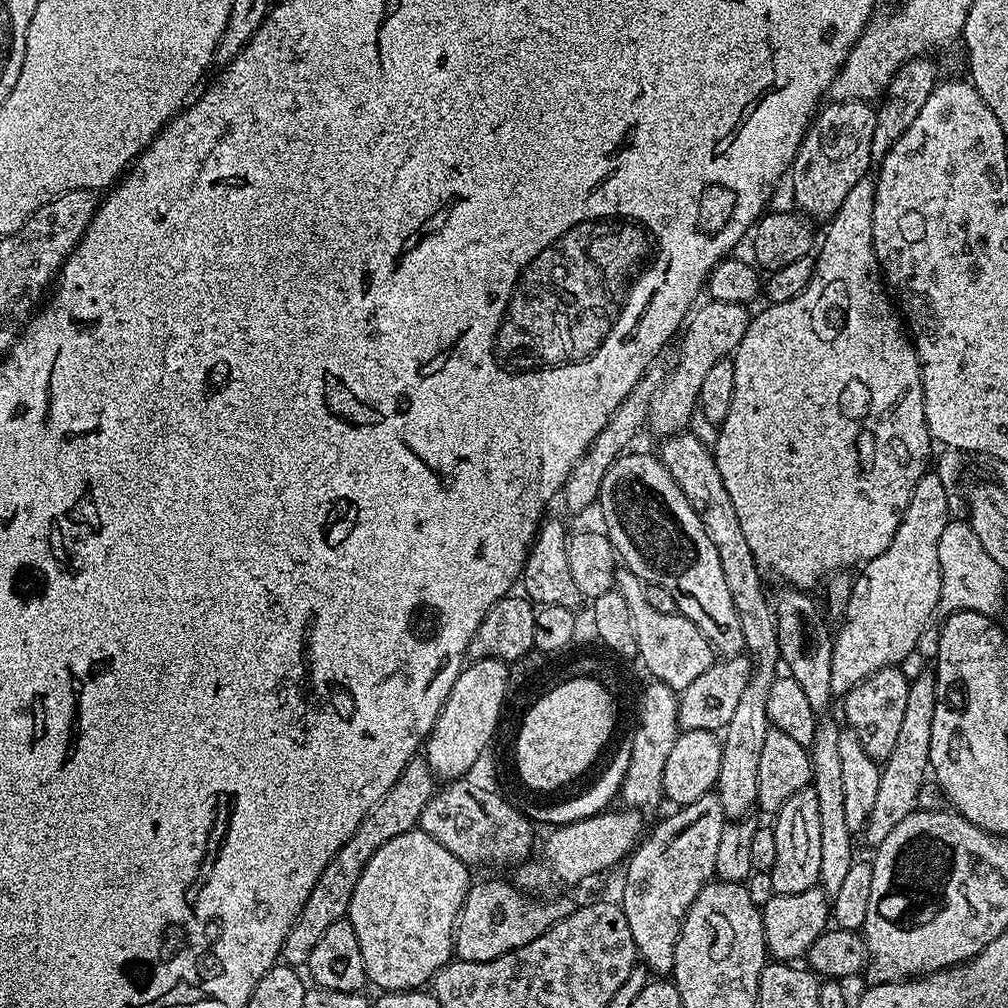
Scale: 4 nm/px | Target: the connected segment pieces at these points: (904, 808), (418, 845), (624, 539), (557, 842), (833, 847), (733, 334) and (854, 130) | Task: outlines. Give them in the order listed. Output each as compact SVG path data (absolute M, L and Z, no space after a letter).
M933 671L920 673L909 681L905 717L902 718L901 729L898 730L894 748L884 761L880 771L878 793L874 807L867 819L862 839L877 848L886 840L891 830L902 822L906 815L917 809L918 796L931 767L929 762L930 735L933 729L934 706L937 704L936 675Z
M413 830L390 838L386 846L378 846L374 858L366 862L362 878L354 888L346 919L352 923L364 963L364 975L385 992L411 992L425 987L442 966L454 956L456 922L464 900L468 897L469 865L463 864L442 842L434 842L430 834Z
M631 452L620 455L610 466L610 470L606 470L598 501L600 516L604 519L603 531L616 548L617 557L622 561L623 567L633 572L645 585L657 584L670 590L677 613L694 622L694 626L702 630L717 653L743 653L745 647L738 610L734 606L734 598L730 598L726 574L722 574L722 562L718 562L718 550L714 542L710 542L710 534L706 534L698 514L694 514L694 506L686 502L686 494L678 490L678 482L670 478L660 459L655 455L643 456L640 452Z
M605 810L584 820L572 821L551 829L552 832L544 840L544 861L541 864L528 862L519 869L520 880L518 884L524 890L536 890L539 884L548 880L548 875L561 880L564 884L576 884L595 872L604 872L612 868L616 863L623 861L635 849L641 839L640 816L636 810L623 810L624 812L612 812Z
M821 719L816 725L814 742L810 746L812 757L810 786L816 791L818 798L818 830L822 834L822 870L819 887L823 888L829 897L838 894L850 866L854 863L852 856L854 834L850 826L846 826L846 806L842 806L842 758L838 758L840 733L841 729L836 728L834 721Z
M709 299L707 303L701 303L691 313L682 332L684 341L680 344L680 357L677 358L672 373L669 376L667 373L661 379L660 388L650 402L646 428L647 431L652 431L656 438L675 436L689 427L691 415L698 409L702 381L706 379L706 374L714 367L714 362L735 353L748 329L750 312L745 305L714 299Z
M849 99L829 105L817 111L790 169L795 207L805 217L823 222L831 221L846 194L869 175L868 167L874 164L870 142L874 142L876 108L863 100Z

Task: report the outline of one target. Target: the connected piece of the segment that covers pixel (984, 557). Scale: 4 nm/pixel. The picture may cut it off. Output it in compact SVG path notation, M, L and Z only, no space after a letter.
M951 519L938 544L939 569L942 573L942 590L939 594L937 611L944 616L956 612L978 612L984 615L997 615L1002 606L1004 573L994 558L987 554L982 542L967 521Z

